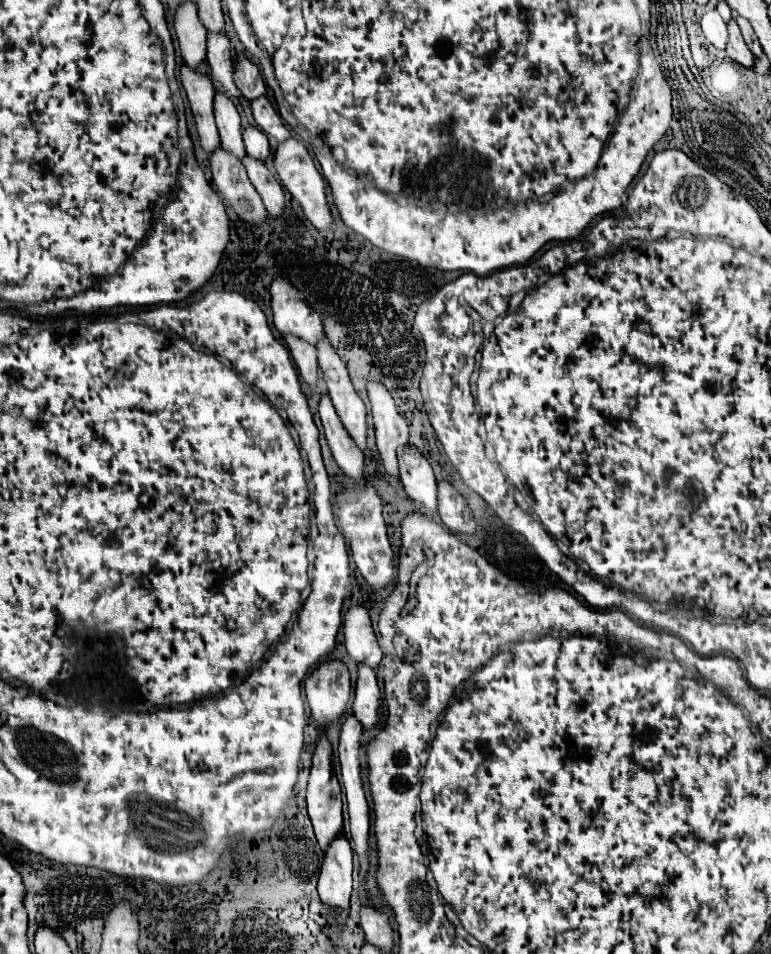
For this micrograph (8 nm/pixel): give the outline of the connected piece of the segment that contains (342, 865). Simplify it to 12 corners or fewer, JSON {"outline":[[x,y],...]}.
{"outline":[[339,833],[325,851],[317,889],[321,901],[349,909],[353,849]]}

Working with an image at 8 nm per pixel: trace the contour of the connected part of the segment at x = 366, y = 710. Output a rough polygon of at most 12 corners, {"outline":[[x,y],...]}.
{"outline":[[359,665],[353,713],[375,725],[383,713],[377,671]]}

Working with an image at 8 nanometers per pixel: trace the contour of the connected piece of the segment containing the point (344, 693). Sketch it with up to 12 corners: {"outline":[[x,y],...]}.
{"outline":[[323,661],[305,679],[313,721],[345,715],[347,665]]}

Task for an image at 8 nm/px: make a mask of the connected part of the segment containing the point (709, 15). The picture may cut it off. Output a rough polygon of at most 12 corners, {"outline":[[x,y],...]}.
{"outline":[[717,11],[701,17],[705,37],[717,47],[727,45],[727,23]]}

